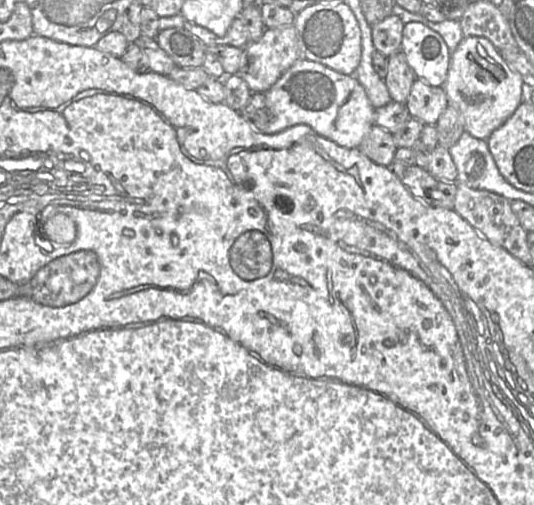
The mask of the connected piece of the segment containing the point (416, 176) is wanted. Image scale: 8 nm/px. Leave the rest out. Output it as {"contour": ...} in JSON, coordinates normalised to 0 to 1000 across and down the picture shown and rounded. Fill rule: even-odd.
{"contour":[[[738,319],[730,333],[770,384],[787,398],[800,396],[800,378],[813,372],[822,358],[801,337],[781,327],[762,327]]]}

